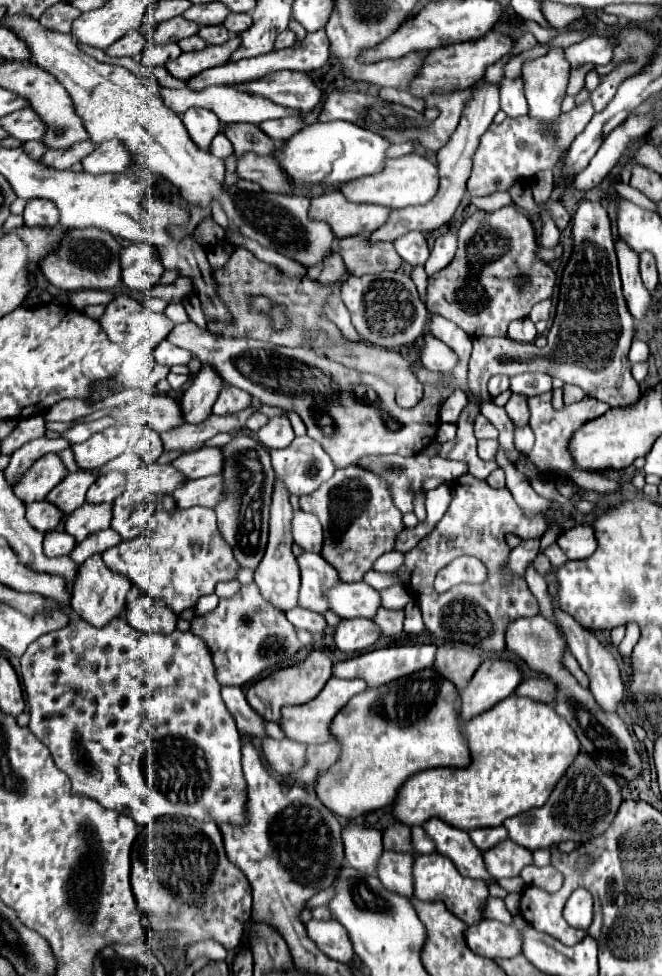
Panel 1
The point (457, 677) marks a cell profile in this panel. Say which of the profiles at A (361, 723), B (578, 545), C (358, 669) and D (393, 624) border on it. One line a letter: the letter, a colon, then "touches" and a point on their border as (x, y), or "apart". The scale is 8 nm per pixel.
A: touches (445, 678)
B: apart
C: touches (434, 654)
D: apart

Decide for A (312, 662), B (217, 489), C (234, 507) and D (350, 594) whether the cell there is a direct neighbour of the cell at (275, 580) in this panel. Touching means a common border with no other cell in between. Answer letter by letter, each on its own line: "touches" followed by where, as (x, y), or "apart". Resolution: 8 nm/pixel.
A: apart
B: apart
C: touches (268, 523)
D: apart

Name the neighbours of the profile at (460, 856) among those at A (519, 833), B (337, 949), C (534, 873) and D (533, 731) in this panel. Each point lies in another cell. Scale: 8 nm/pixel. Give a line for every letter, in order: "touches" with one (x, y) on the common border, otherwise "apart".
A: apart
B: apart
C: apart
D: touches (447, 824)

